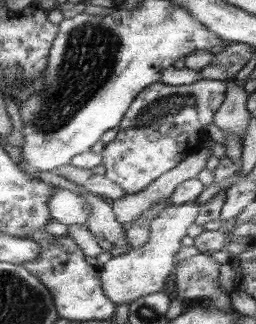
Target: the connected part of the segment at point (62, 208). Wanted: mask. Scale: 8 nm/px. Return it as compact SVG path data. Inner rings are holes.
M55 188L55 195L51 196L51 215L66 226L86 226L91 214L91 205L85 197L77 195L69 189Z

